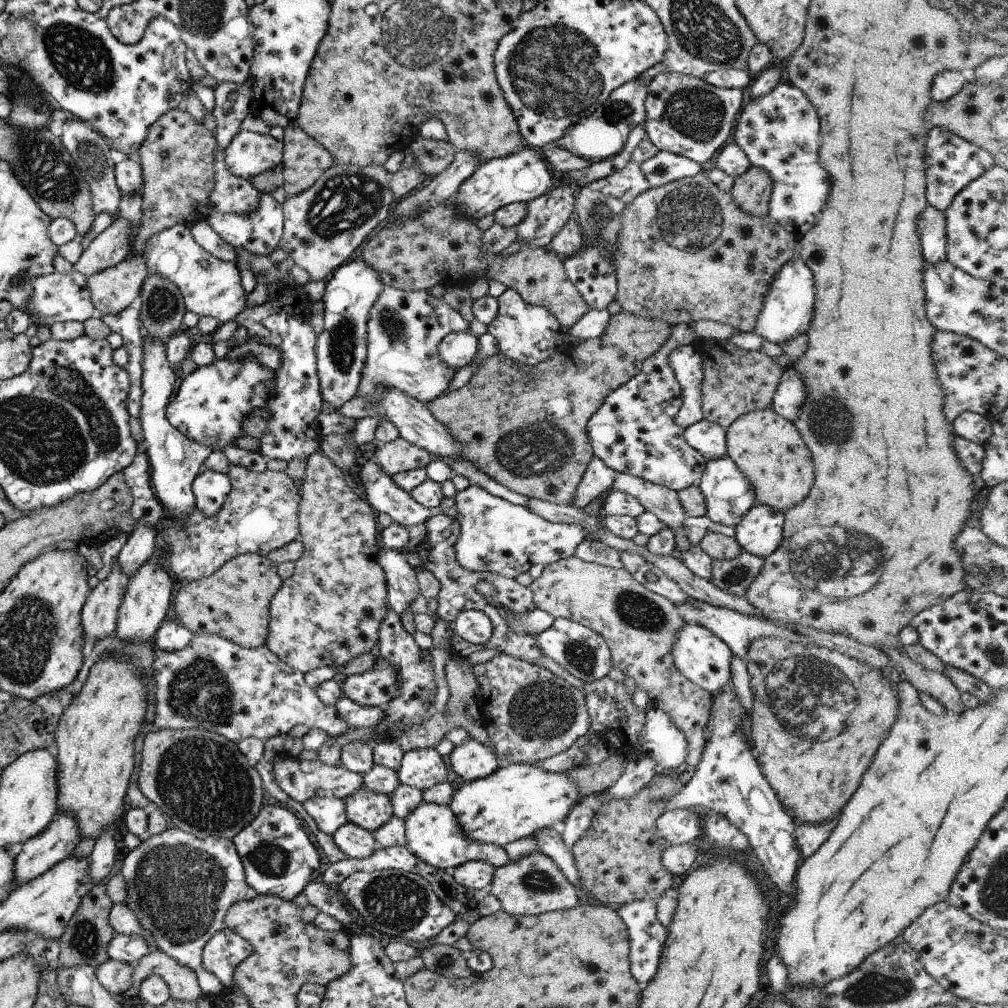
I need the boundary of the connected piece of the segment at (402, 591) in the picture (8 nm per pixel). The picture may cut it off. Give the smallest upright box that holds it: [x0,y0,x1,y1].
[377,545,419,616]

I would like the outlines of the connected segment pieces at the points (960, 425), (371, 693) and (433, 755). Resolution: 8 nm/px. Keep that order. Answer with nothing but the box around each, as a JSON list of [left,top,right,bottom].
[[950,412,991,446],[339,655,401,708],[396,748,447,791]]

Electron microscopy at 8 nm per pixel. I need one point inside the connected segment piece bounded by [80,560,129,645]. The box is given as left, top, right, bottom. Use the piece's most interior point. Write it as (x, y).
(98, 615)

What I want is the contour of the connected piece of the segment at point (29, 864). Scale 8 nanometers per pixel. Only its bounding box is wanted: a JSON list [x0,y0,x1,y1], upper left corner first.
[13,812,79,887]

